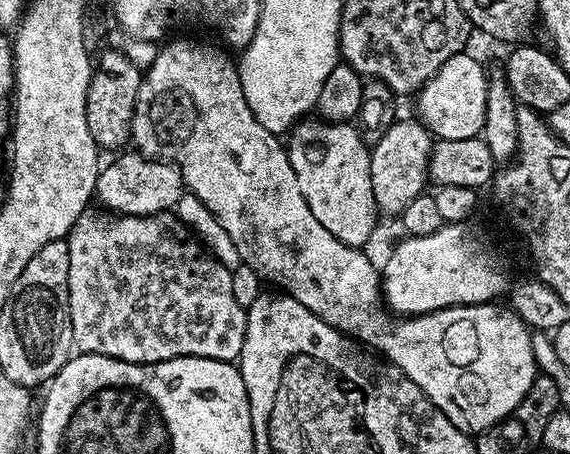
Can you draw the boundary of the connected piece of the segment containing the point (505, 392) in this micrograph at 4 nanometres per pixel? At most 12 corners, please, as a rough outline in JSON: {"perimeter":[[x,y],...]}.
{"perimeter":[[174,40],[133,148],[177,165],[241,264],[404,371],[457,429],[540,373],[498,303],[401,319],[320,227],[237,64]]}

